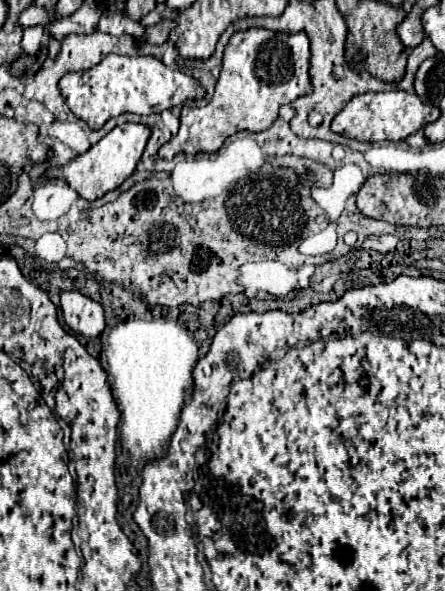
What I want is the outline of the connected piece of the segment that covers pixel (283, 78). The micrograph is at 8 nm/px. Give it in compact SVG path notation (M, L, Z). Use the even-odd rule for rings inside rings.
M248 28L244 32L236 32L224 50L224 62L222 72L216 82L216 92L212 100L203 108L183 106L180 116L180 130L178 134L166 142L160 148L160 156L166 160L172 160L176 154L184 152L188 156L194 156L198 152L216 152L222 142L236 134L238 130L250 130L250 132L262 132L272 126L272 122L278 118L278 110L284 104L294 102L296 98L312 92L312 80L310 80L310 38L306 32L274 32L266 28Z

